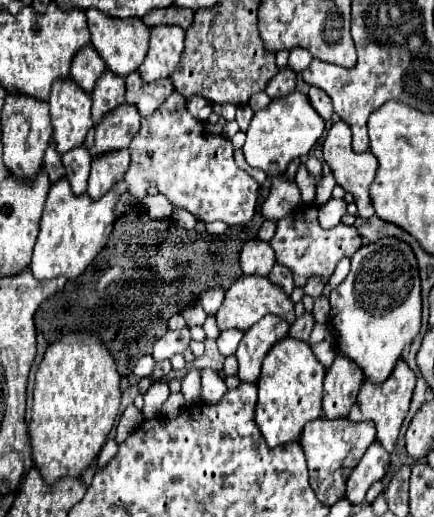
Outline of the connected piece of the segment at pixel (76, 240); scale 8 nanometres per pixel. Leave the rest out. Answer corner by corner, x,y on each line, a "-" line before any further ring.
60,179
60,183
52,185
44,205
40,235
30,263
32,275
40,281
60,275
66,279
82,275
108,241
108,235
112,233
114,227
114,207
118,203
118,195
124,191
126,183
118,183
106,197
92,201
88,195
76,197
66,179

